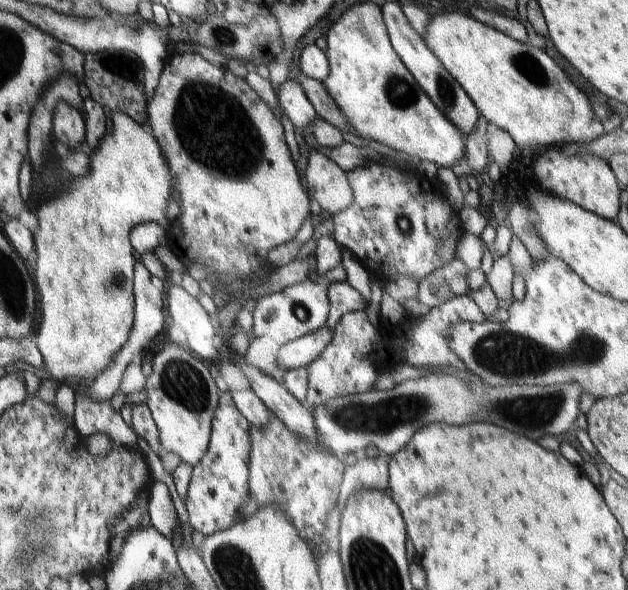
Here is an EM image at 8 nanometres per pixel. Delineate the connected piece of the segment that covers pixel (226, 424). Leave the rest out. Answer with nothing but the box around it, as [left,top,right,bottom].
[184,392,251,537]

